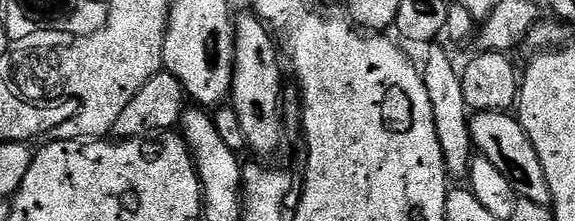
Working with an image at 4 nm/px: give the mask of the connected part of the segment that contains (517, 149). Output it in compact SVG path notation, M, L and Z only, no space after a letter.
M478 112L470 119L469 129L474 149L487 158L487 162L491 162L491 166L507 178L507 182L511 182L511 190L515 190L520 199L552 205L547 174L543 174L543 162L539 162L539 154L535 154L535 146L531 146L531 138L527 138L516 115L509 112Z

